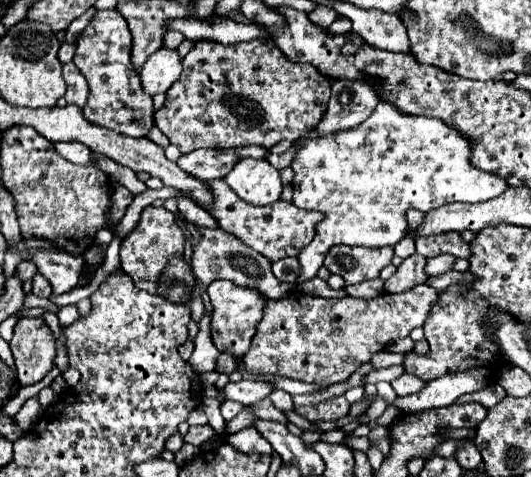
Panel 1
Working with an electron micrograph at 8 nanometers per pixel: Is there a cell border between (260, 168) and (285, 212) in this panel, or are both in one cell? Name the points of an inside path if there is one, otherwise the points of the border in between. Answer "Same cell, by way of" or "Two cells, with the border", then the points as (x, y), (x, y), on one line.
Two cells, with the border (224, 179), (232, 188), (232, 191), (240, 199), (246, 201), (246, 203), (264, 206), (274, 204), (280, 200)

